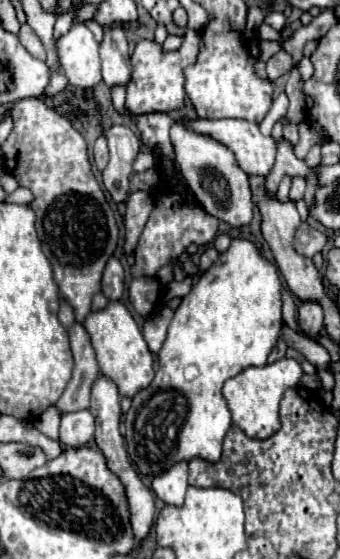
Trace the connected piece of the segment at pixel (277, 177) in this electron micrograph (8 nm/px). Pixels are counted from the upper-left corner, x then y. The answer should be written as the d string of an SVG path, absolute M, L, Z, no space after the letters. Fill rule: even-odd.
M282 137L282 139L278 141L276 163L274 163L272 171L266 175L266 189L268 189L270 195L276 193L278 183L282 181L284 175L306 179L306 195L304 195L304 199L306 199L306 203L310 205L312 199L314 199L314 191L316 191L316 187L318 187L318 169L312 169L312 167L308 167L304 161L296 159L294 147L292 147L292 143L290 143L286 137Z

